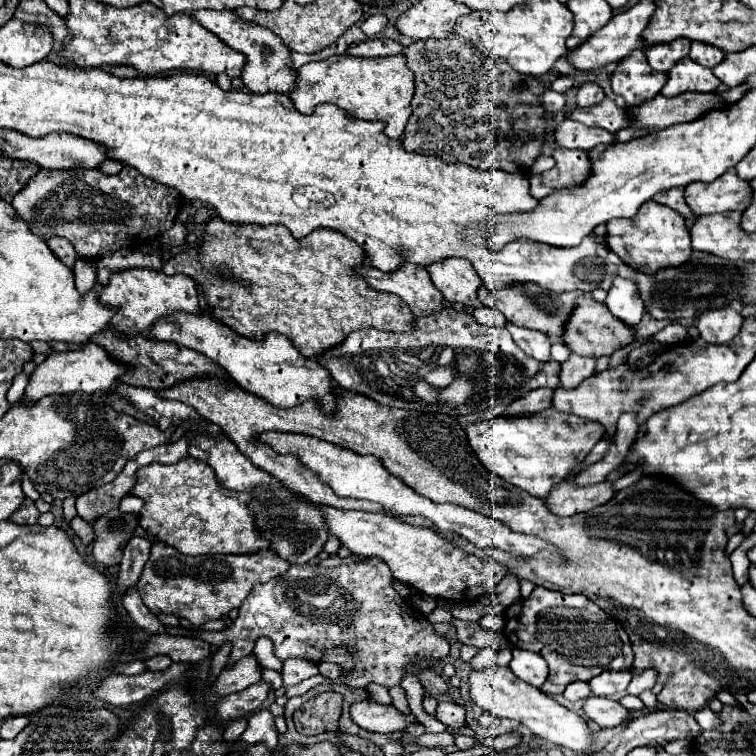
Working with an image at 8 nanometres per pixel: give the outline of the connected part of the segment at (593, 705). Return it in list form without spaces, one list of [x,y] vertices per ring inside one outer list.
[[[589,697],[583,703],[583,711],[587,715],[587,719],[595,721],[601,729],[609,729],[609,727],[617,727],[621,723],[627,721],[627,709],[621,707],[617,701],[607,699],[607,697]]]

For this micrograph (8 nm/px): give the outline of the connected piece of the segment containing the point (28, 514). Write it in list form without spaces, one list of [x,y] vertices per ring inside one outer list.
[[[25,499],[25,503],[17,509],[17,513],[11,515],[9,521],[17,523],[17,525],[33,525],[33,523],[37,523],[37,517],[39,517],[39,511],[37,511],[35,503],[31,499]]]

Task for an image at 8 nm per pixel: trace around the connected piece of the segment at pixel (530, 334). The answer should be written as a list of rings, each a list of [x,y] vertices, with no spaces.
[[[507,323],[507,331],[511,333],[513,341],[529,355],[535,357],[537,361],[551,361],[551,353],[549,353],[549,337],[541,335],[539,331],[525,331],[525,327],[513,327],[511,323]]]

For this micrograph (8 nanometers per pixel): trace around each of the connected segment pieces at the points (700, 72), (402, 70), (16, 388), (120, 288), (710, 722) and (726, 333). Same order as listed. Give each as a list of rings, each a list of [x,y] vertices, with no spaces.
[[[689,57],[681,59],[681,63],[677,63],[677,67],[673,67],[673,71],[669,71],[667,75],[669,79],[661,89],[661,95],[665,97],[677,97],[687,91],[713,93],[719,87],[713,71],[701,67],[699,63],[693,63]]]
[[[335,55],[325,61],[303,65],[299,69],[297,89],[289,97],[293,105],[305,115],[313,113],[319,103],[333,103],[353,119],[385,121],[385,135],[389,139],[399,139],[411,115],[413,93],[413,73],[405,65],[405,55],[377,59]]]
[[[24,372],[19,373],[14,379],[13,383],[6,394],[7,400],[10,404],[15,404],[20,401],[21,395],[25,391],[25,387],[29,383],[29,375]]]
[[[131,267],[111,273],[109,285],[103,287],[99,301],[105,307],[115,309],[115,315],[111,319],[111,327],[125,333],[147,333],[153,323],[173,311],[187,311],[187,313],[199,313],[199,299],[197,291],[193,289],[193,283],[189,283],[187,275],[165,275],[163,271],[155,271],[149,267]]]
[[[703,707],[701,711],[697,711],[697,713],[695,713],[695,721],[701,725],[701,729],[717,727],[717,715],[715,715],[709,707]]]
[[[721,307],[703,311],[701,317],[697,319],[697,329],[701,333],[701,339],[709,343],[727,343],[739,333],[741,323],[743,317],[735,309]]]

